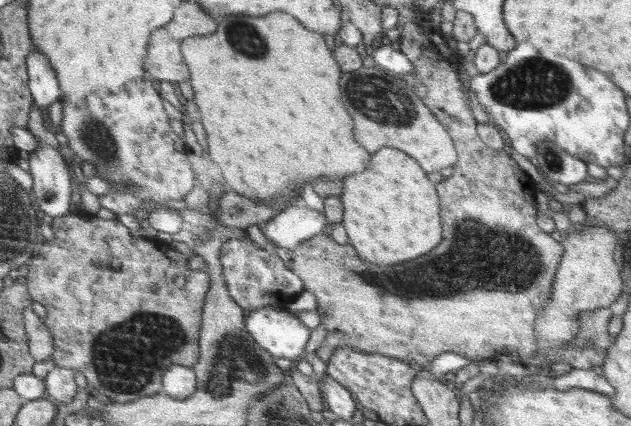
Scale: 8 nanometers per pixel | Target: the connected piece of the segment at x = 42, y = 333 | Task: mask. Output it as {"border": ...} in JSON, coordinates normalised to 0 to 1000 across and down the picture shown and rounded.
{"border":[[[51,718],[40,725],[36,749],[40,749],[43,791],[46,791],[49,836],[55,847],[78,845],[84,824],[87,824],[87,808],[81,775],[71,765],[71,751],[59,742]]]}

